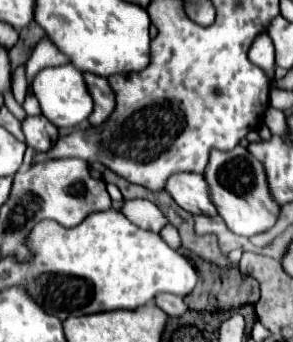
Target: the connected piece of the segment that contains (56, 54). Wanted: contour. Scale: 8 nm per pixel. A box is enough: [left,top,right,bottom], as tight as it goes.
[25,37,69,85]

